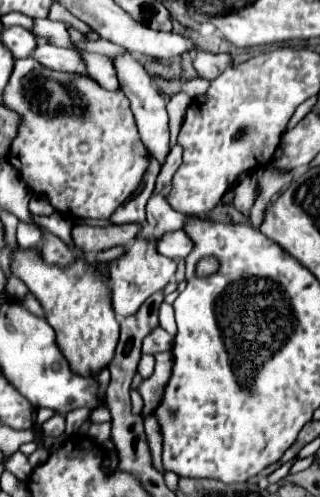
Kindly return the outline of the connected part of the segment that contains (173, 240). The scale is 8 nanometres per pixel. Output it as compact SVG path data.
M169 232L167 236L163 236L157 244L157 250L167 256L167 258L173 258L173 260L179 260L179 258L187 258L189 252L195 248L193 240L183 232Z

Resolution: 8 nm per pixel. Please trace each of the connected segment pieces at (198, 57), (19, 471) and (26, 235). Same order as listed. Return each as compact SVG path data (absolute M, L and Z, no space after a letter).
M197 52L193 58L193 68L197 70L197 74L205 80L213 80L215 76L219 76L227 66L231 64L231 56L229 54L213 54L213 52Z
M19 450L11 456L7 456L3 460L3 466L5 466L5 470L13 472L19 480L27 480L27 476L33 471L27 457Z
M18 224L16 239L21 249L30 249L36 247L41 240L41 230L31 224Z

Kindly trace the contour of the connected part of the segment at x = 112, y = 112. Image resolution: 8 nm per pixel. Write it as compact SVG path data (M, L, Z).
M21 58L15 60L9 84L3 92L3 104L21 114L19 136L11 144L7 162L21 174L35 194L47 196L57 212L73 214L73 218L107 220L141 184L147 168L147 152L139 138L133 112L121 90L109 92L89 76L55 72L43 68L33 58Z

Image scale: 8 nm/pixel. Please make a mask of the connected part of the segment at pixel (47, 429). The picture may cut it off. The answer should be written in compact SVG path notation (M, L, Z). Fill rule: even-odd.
M53 414L41 428L43 428L45 436L57 438L57 436L61 436L65 432L65 418L61 414Z

